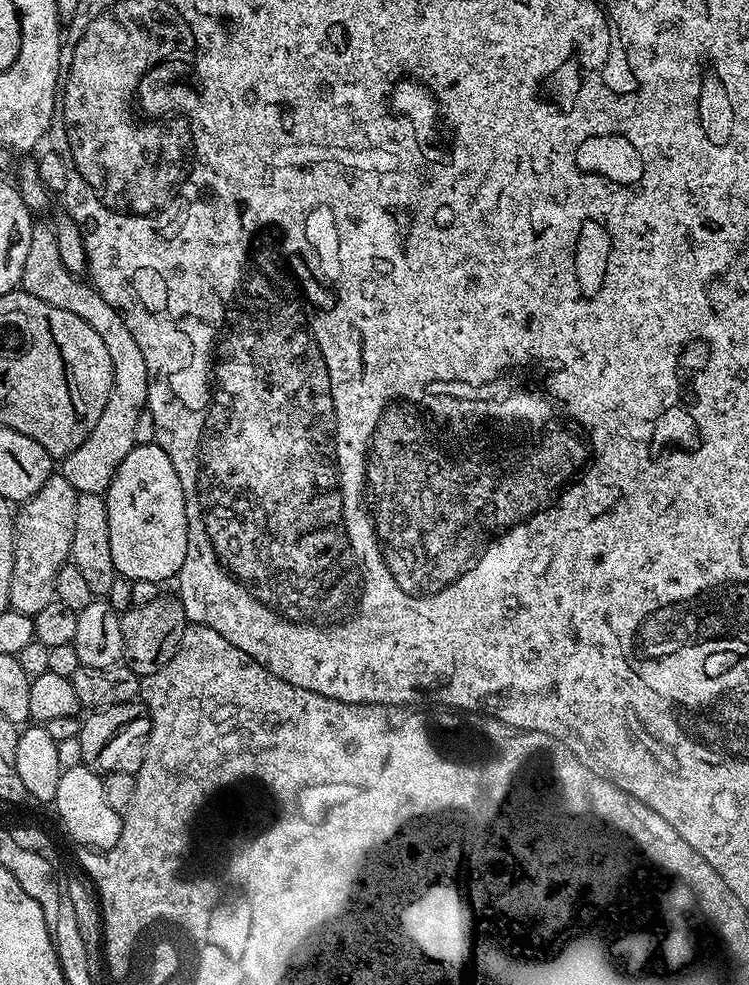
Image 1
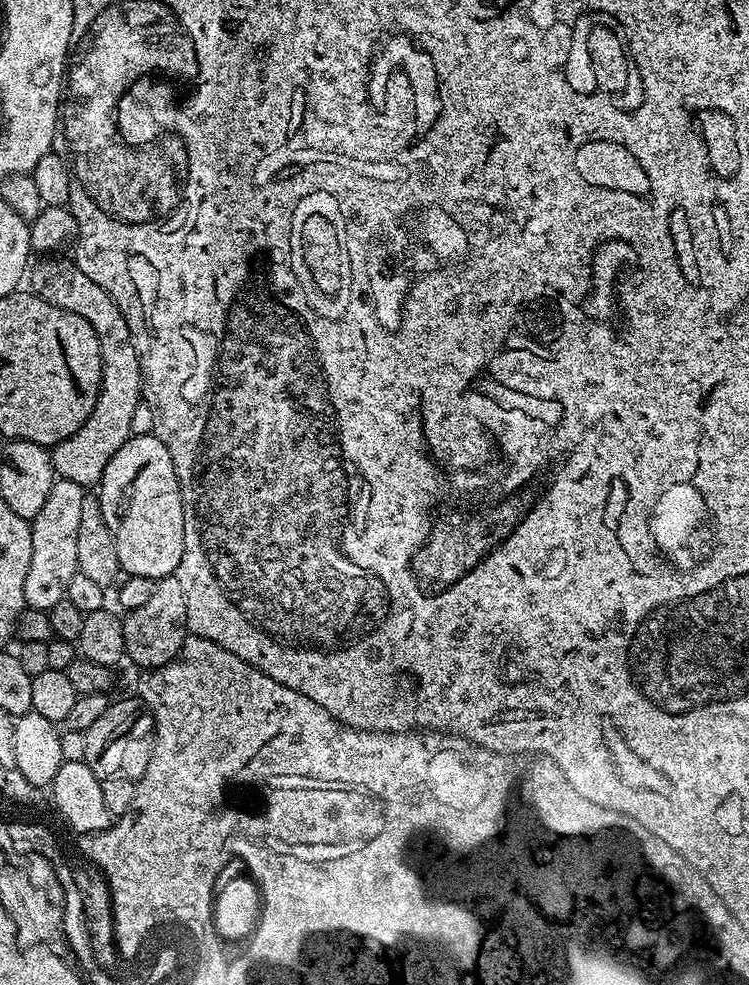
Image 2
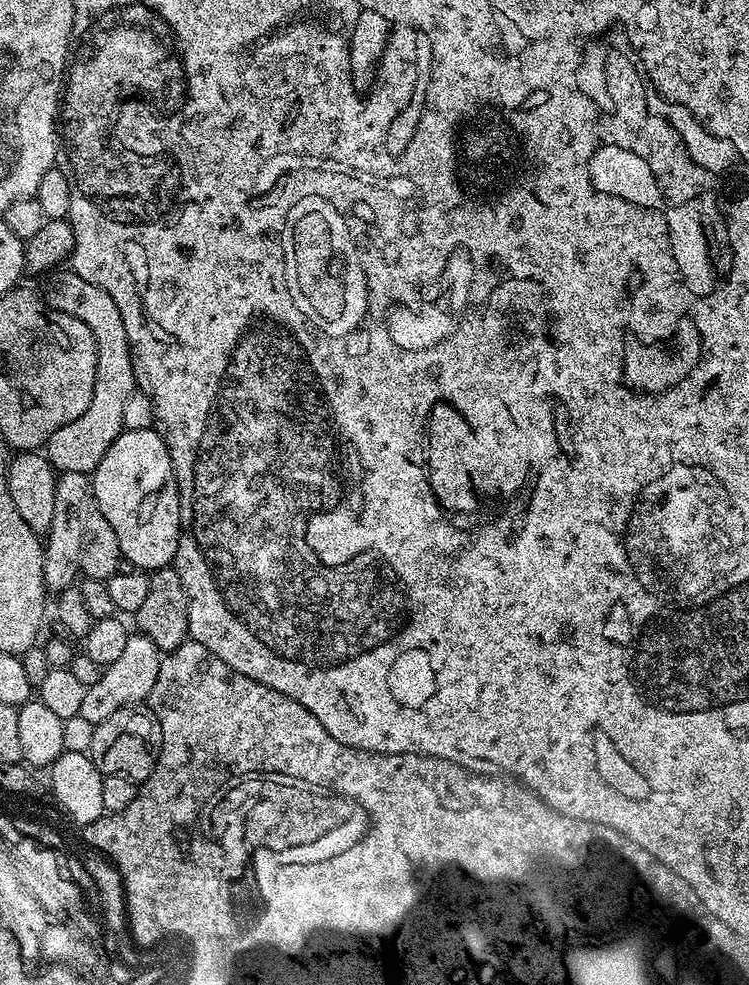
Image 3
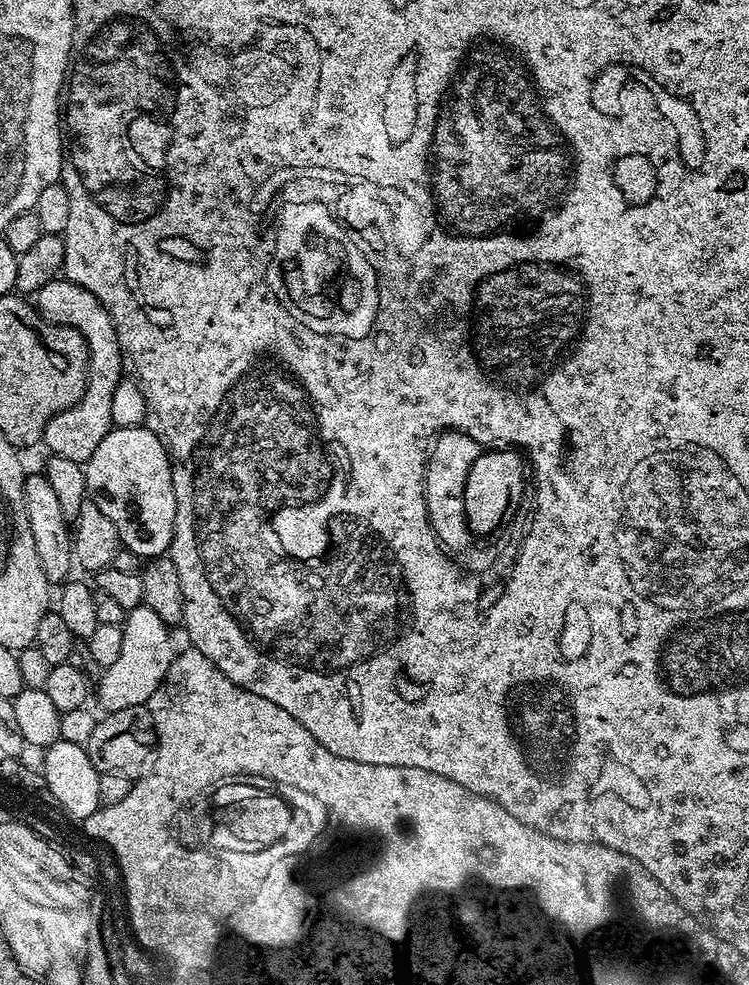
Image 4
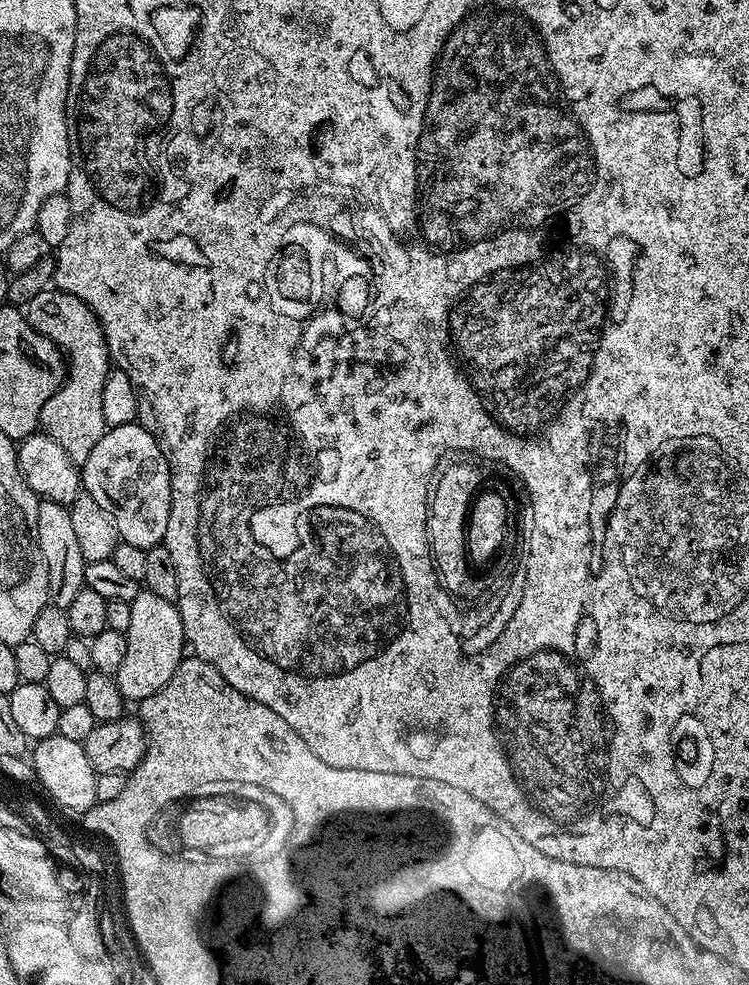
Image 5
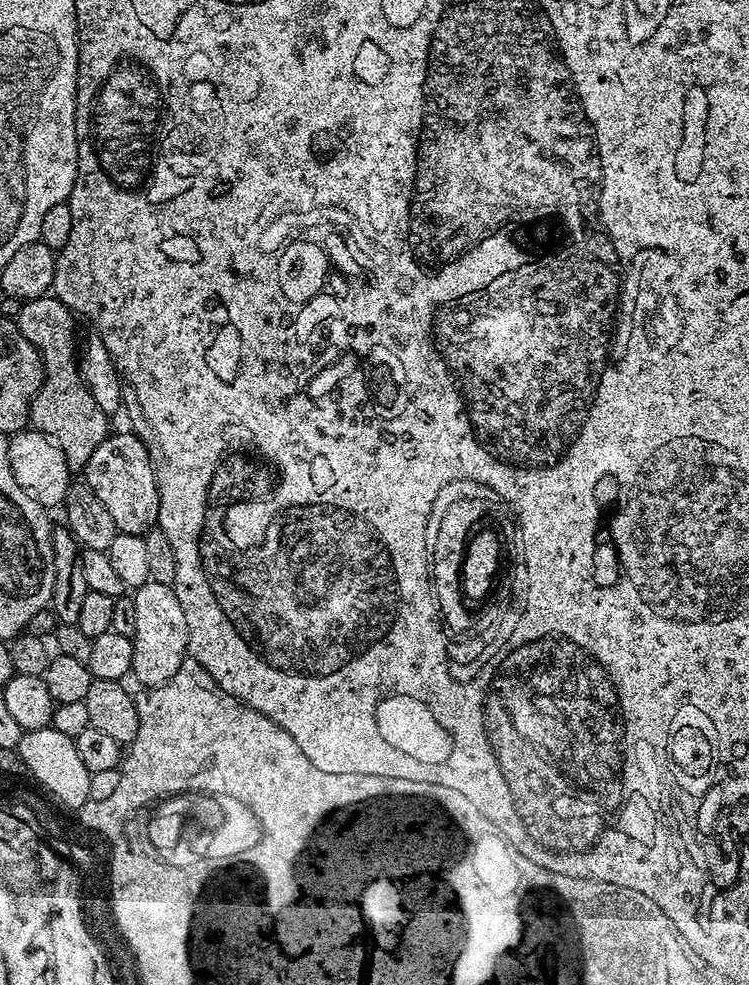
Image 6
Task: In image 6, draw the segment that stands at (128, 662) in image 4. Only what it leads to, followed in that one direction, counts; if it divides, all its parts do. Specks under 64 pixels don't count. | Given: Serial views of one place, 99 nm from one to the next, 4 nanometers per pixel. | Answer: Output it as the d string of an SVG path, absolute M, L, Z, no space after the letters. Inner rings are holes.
M153 579L135 589L132 601L138 623L132 639L134 658L131 675L137 676L144 683L145 689L157 688L170 682L170 678L178 674L182 662L188 656L186 614L182 611L182 602L178 602L175 587L170 584L160 584Z

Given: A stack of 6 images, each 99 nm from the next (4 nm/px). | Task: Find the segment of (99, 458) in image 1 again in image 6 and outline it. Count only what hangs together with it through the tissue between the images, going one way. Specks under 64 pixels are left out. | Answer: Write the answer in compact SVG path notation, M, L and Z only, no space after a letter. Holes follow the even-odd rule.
M45 294L33 300L23 301L21 312L16 316L15 322L18 330L22 330L22 338L26 338L26 342L30 342L40 351L44 363L44 381L32 400L31 427L49 436L58 446L58 450L66 454L66 462L73 474L80 474L83 473L86 462L90 462L90 454L94 454L94 450L98 450L98 446L102 446L104 439L110 435L110 417L98 407L98 402L94 402L94 397L80 373L75 319L77 320L77 317L72 309L66 307L56 295Z

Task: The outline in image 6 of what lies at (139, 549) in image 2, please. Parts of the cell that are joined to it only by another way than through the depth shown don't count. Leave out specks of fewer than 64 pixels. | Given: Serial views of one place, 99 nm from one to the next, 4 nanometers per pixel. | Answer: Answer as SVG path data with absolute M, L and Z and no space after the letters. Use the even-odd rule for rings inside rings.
M113 431L90 454L82 473L83 479L98 494L102 506L110 510L114 517L117 533L125 532L135 536L144 536L153 531L160 523L160 482L158 471L152 465L152 456L148 448L132 432Z

